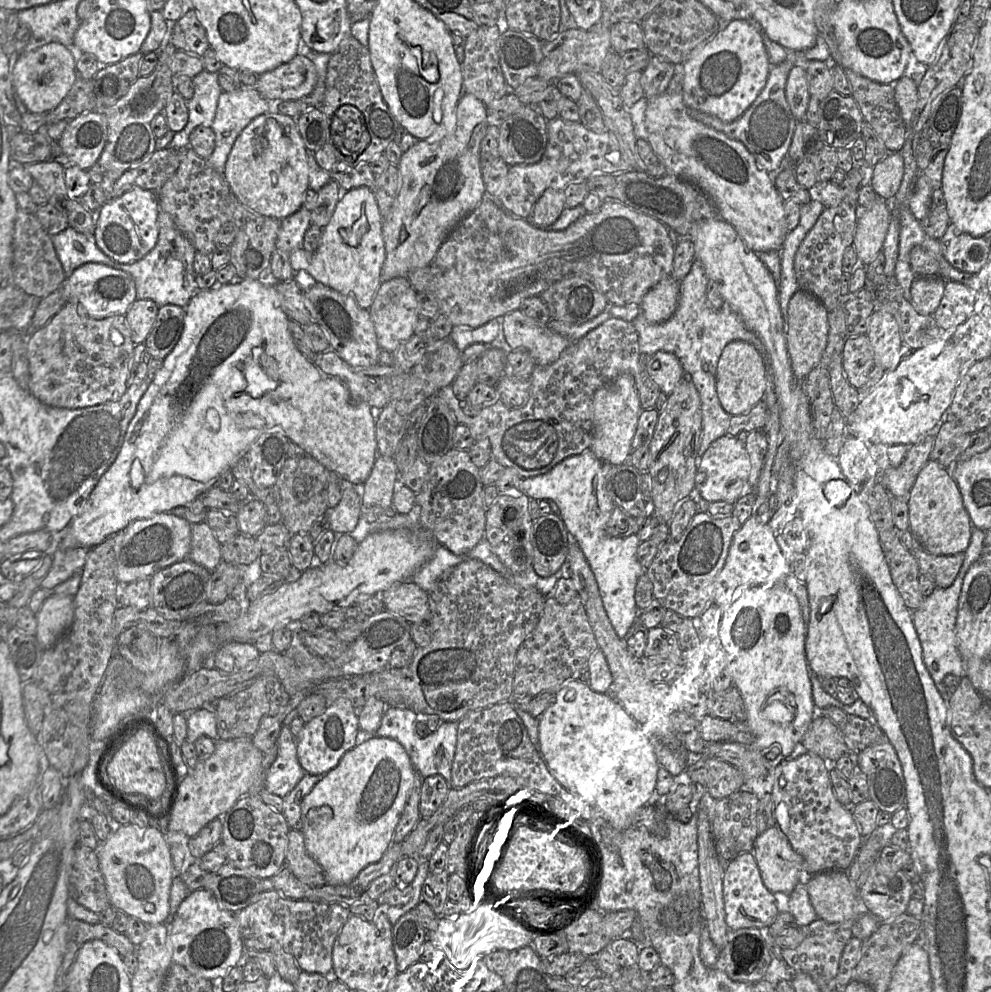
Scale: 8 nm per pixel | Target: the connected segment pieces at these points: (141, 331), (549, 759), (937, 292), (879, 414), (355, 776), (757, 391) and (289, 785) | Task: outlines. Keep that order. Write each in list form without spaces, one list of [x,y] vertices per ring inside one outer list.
[[[136,299],[125,314],[133,343],[143,344],[156,321],[159,306],[150,299]]]
[[[577,684],[558,696],[557,703],[540,720],[541,756],[567,791],[590,805],[612,828],[626,829],[635,812],[648,802],[655,789],[658,763],[649,736],[616,699],[593,691],[588,684]]]
[[[941,277],[916,278],[912,289],[912,304],[923,316],[933,317],[946,292],[946,281]]]
[[[937,340],[922,349],[914,351],[910,358],[902,359],[893,372],[888,372],[884,383],[862,398],[862,420],[849,424],[850,435],[867,442],[870,446],[904,444],[909,446],[922,435],[926,435],[948,409],[960,377],[963,361],[959,348],[952,341]]]
[[[372,737],[347,751],[331,772],[313,787],[302,802],[302,833],[310,856],[325,872],[326,883],[351,883],[366,867],[380,862],[396,842],[410,791],[415,779],[409,755],[394,739]]]
[[[733,341],[725,346],[716,372],[716,391],[723,409],[730,416],[749,412],[763,401],[767,390],[767,362],[750,343]]]
[[[283,724],[277,741],[277,756],[266,776],[266,790],[285,798],[305,774],[298,760],[297,742],[290,724]]]

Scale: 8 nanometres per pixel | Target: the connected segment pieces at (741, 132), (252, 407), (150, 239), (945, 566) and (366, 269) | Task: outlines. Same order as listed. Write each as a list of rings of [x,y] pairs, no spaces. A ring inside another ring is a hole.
[[[818,34],[816,43],[812,47],[803,51],[788,51],[786,60],[771,66],[765,88],[740,118],[733,122],[723,122],[715,116],[695,109],[688,109],[689,116],[706,126],[724,133],[727,137],[743,143],[754,156],[756,163],[771,175],[771,181],[773,182],[776,172],[783,166],[783,161],[788,154],[795,128],[798,124],[798,121],[791,113],[785,95],[789,72],[796,65],[803,65],[810,60],[827,62],[830,57],[831,55],[824,39]]]
[[[254,279],[235,280],[231,283],[215,285],[208,290],[197,291],[191,297],[184,310],[184,325],[180,339],[162,360],[162,366],[141,397],[115,461],[99,479],[85,504],[81,507],[80,513],[63,532],[56,536],[55,547],[60,549],[78,547],[91,549],[101,544],[107,538],[119,533],[134,521],[148,519],[156,514],[167,513],[178,507],[187,507],[194,500],[200,498],[208,489],[215,486],[216,482],[225,473],[229,473],[238,460],[248,452],[250,445],[264,432],[283,432],[303,453],[310,455],[328,470],[354,485],[364,484],[370,476],[378,457],[375,411],[366,402],[360,399],[352,399],[348,389],[338,378],[324,373],[299,352],[288,330],[289,318],[281,308],[280,299],[274,285],[266,285]],[[263,355],[278,361],[280,385],[264,372],[261,366],[261,357]],[[246,412],[251,412],[263,418],[264,426],[262,428],[241,428],[238,425],[238,417]]]
[[[133,187],[107,201],[96,213],[93,238],[97,247],[117,263],[129,264],[142,259],[157,243],[159,202],[156,193]]]
[[[909,529],[900,530],[898,533],[905,548],[915,555],[920,574],[929,574],[938,588],[948,588],[952,585],[963,564],[964,552],[955,555],[934,555],[919,544]]]
[[[361,186],[344,192],[329,223],[322,229],[318,249],[310,253],[300,248],[289,254],[294,275],[304,270],[317,283],[352,297],[361,308],[369,310],[381,284],[385,261],[382,225],[379,207],[370,188]]]

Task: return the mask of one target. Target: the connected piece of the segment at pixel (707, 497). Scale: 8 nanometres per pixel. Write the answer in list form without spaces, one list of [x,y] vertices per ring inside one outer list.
[[[726,434],[712,442],[697,465],[696,489],[708,504],[717,501],[735,503],[750,492],[750,457],[745,444],[738,437]]]

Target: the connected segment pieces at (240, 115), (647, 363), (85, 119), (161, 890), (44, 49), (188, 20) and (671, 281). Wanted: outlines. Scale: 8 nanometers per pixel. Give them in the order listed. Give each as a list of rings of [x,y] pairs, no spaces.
[[[241,86],[234,92],[222,91],[211,125],[215,134],[215,148],[207,159],[208,165],[224,174],[225,164],[237,137],[252,120],[270,112],[272,105],[255,87]]]
[[[659,351],[644,358],[645,376],[650,378],[666,395],[670,395],[681,381],[691,381],[685,375],[679,359],[672,353]]]
[[[102,111],[83,113],[70,120],[58,143],[70,164],[88,170],[100,157],[108,136]]]
[[[132,823],[121,825],[100,843],[98,858],[111,906],[139,918],[148,926],[166,921],[170,913],[173,864],[166,837],[158,828]]]
[[[49,42],[33,51],[22,51],[12,72],[12,86],[15,93],[31,113],[48,113],[68,94],[77,78],[76,61],[71,51],[64,45]]]
[[[195,9],[185,12],[174,24],[170,25],[168,41],[177,50],[202,57],[210,48],[207,34]]]
[[[668,275],[646,293],[640,304],[640,310],[650,323],[665,322],[676,311],[679,294],[680,282]]]

